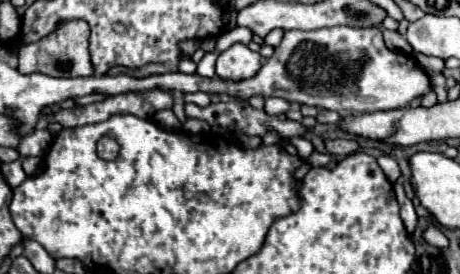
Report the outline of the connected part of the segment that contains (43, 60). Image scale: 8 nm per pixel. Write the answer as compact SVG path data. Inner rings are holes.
M83 21L63 23L59 31L43 37L35 43L17 43L17 69L19 73L43 73L49 77L89 77L93 75L91 55L89 55L89 25Z

